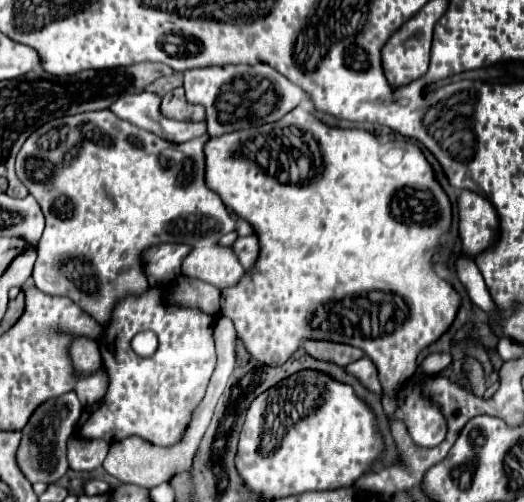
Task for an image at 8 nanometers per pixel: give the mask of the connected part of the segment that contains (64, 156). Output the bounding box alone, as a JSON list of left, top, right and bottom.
[16,109,244,327]

